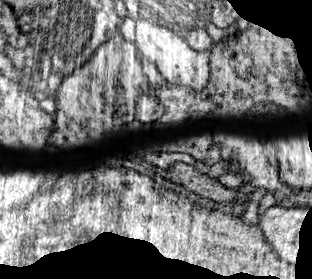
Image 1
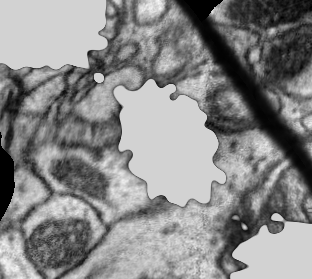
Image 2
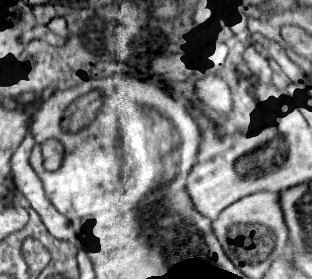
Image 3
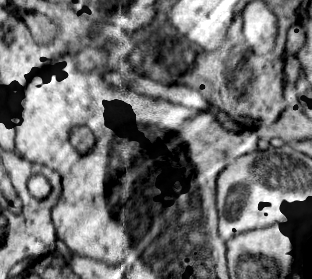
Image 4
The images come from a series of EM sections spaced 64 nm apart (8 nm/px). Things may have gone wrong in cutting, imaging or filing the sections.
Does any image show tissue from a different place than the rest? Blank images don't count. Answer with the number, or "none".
1

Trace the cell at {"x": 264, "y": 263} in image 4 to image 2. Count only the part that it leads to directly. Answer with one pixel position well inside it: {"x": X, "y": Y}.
{"x": 62, "y": 230}

